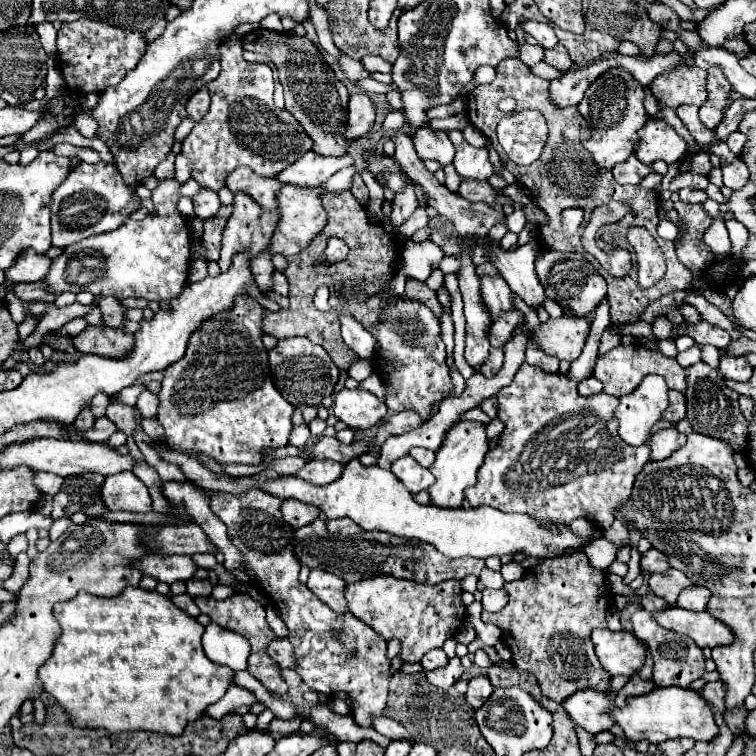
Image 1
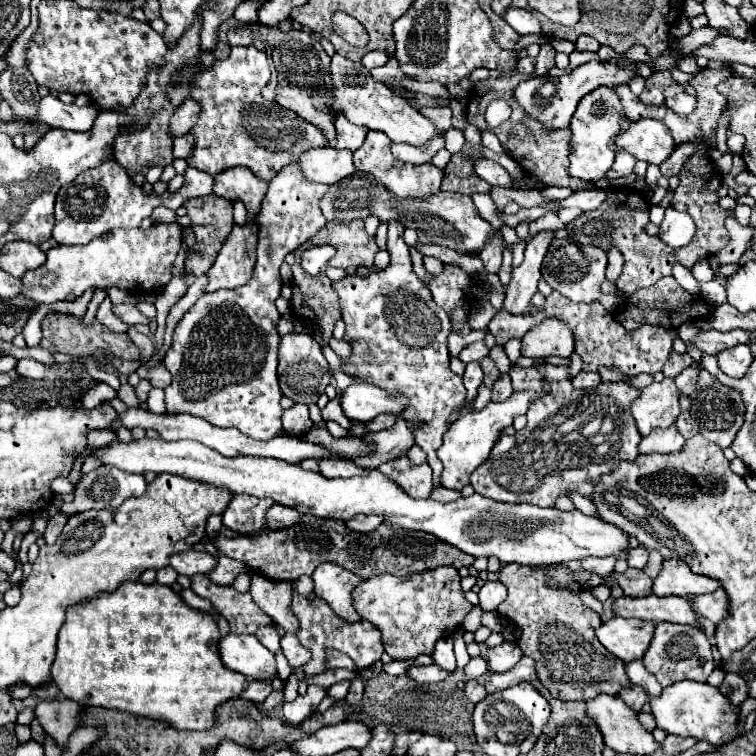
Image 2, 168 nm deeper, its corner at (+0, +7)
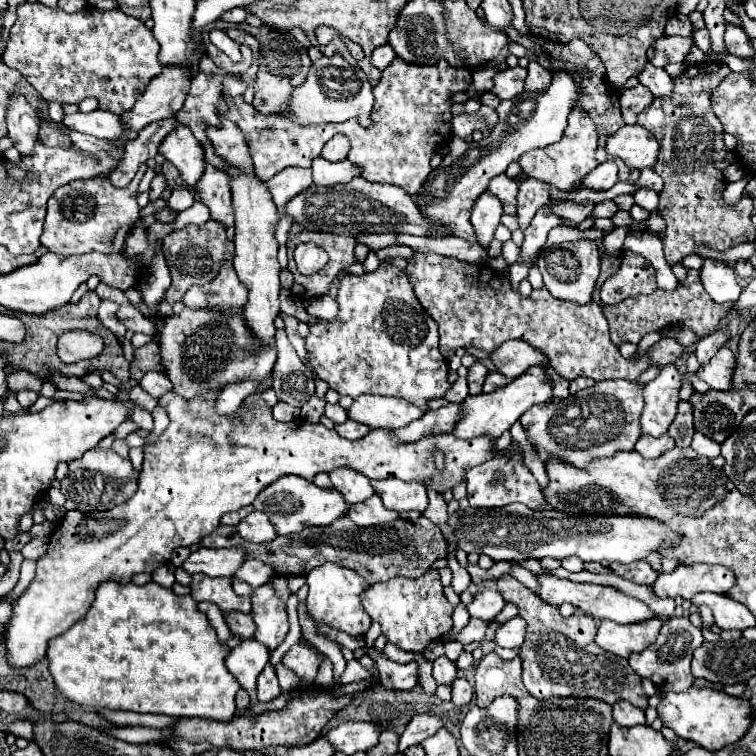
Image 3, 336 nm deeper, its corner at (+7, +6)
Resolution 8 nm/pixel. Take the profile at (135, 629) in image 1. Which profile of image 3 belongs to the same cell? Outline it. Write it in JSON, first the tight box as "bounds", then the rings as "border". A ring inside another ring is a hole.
{"bounds":[49,581,241,721],"border":[[[105,581],[95,591],[89,613],[69,631],[49,643],[49,671],[61,695],[77,705],[93,709],[121,709],[135,713],[163,713],[173,717],[203,717],[231,721],[235,715],[235,695],[241,689],[225,669],[229,645],[217,639],[207,615],[197,609],[191,595],[175,595],[157,583],[119,585]]]}

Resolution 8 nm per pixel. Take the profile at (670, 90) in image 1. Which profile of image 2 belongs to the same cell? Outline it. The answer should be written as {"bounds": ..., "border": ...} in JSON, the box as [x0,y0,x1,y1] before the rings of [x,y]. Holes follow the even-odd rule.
{"bounds":[640,72,678,104],"border":[[[654,72],[650,78],[646,78],[646,90],[640,94],[640,100],[644,104],[664,104],[664,90],[672,84],[678,84],[670,72]]]}

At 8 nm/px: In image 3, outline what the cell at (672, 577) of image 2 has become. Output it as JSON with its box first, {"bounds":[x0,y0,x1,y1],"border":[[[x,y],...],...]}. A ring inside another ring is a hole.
{"bounds":[653,565,735,599],"border":[[[679,565],[673,573],[663,573],[653,583],[657,597],[691,599],[697,593],[725,593],[735,585],[733,571],[721,565]]]}

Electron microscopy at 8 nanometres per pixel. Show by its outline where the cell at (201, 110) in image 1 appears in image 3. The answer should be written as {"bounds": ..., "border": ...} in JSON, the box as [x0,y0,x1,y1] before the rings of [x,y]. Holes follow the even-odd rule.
{"bounds":[109,119,175,187],"border":[[[163,119],[141,129],[139,137],[125,145],[125,157],[119,163],[119,167],[109,175],[109,181],[115,187],[127,187],[139,171],[139,167],[157,155],[157,147],[169,135],[169,131],[173,131],[173,127],[175,119]]]}

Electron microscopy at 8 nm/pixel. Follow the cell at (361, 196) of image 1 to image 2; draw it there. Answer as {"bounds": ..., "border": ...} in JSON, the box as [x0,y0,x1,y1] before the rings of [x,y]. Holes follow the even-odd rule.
{"bounds":[322,172,498,254],"border":[[[356,172],[354,176],[346,176],[346,188],[342,182],[336,182],[322,198],[322,214],[328,220],[364,220],[368,212],[378,216],[382,222],[400,220],[406,228],[414,228],[422,244],[438,244],[460,252],[478,254],[480,248],[484,248],[484,244],[494,234],[498,234],[498,230],[494,230],[492,224],[478,214],[474,202],[466,194],[438,192],[434,196],[428,196],[426,200],[400,200],[392,196],[382,184],[376,184],[376,178],[368,172]]]}

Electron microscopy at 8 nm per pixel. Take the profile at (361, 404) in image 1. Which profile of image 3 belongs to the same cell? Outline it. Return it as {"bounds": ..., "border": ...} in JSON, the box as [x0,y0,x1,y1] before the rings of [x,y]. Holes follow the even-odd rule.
{"bounds":[349,395,423,429],"border":[[[361,395],[349,409],[349,419],[369,429],[399,429],[423,415],[423,409],[417,409],[405,399],[379,395]]]}

